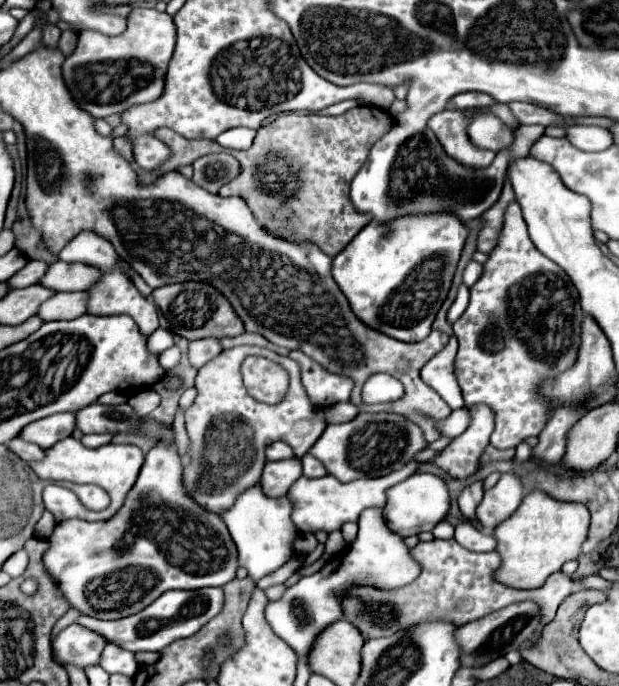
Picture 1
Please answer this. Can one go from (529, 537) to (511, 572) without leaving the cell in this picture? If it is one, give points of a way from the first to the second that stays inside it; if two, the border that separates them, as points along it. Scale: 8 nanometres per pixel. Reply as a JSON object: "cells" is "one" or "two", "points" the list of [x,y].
{"cells":"one","points":[[527,561]]}

